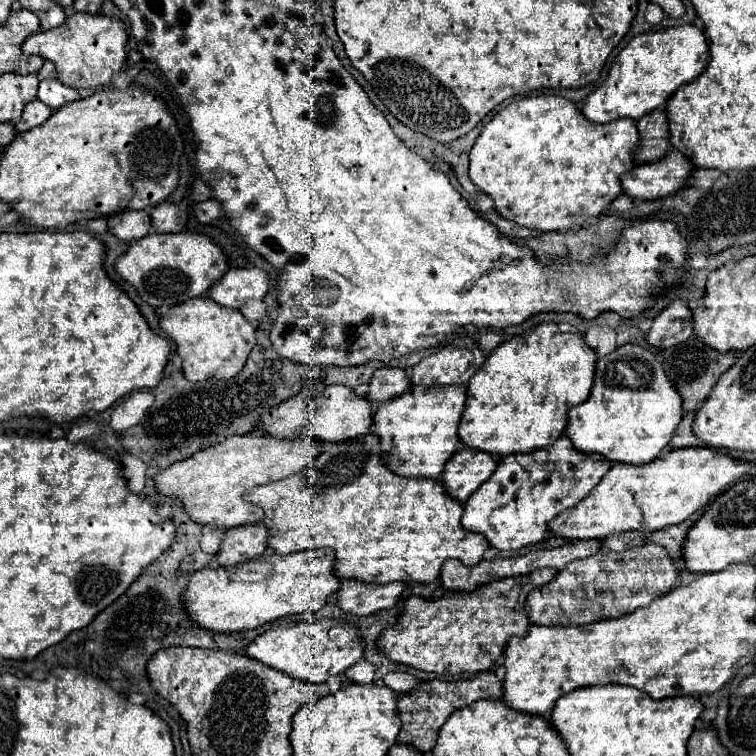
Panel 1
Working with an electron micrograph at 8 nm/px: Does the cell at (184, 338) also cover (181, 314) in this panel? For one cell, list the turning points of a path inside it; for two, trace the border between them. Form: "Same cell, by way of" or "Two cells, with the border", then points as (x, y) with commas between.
Same cell, by way of (179, 333)

